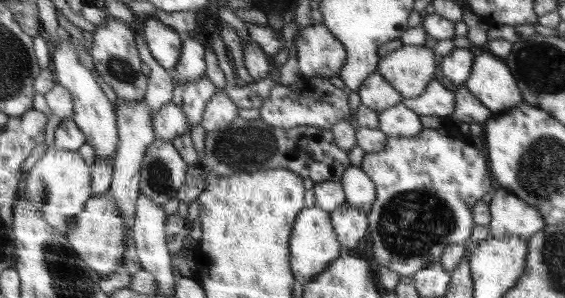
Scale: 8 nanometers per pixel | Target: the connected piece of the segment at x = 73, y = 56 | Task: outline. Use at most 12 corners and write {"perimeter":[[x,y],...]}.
{"perimeter":[[66,38],[52,48],[56,82],[95,158],[117,154],[117,117]]}

